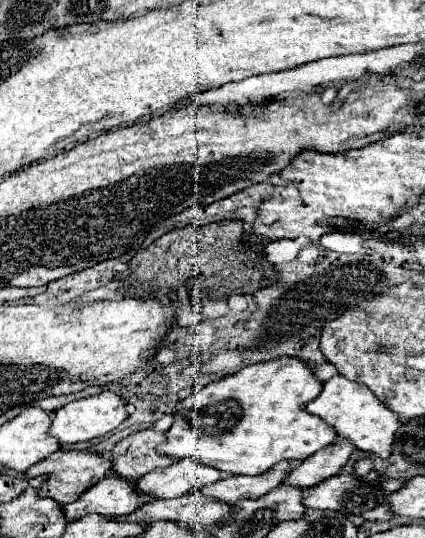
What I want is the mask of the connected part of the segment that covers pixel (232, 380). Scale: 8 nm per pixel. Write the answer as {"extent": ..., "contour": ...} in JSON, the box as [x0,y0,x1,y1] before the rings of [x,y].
{"extent":[157,358,337,476],"contour":[[[277,358],[277,360],[271,360],[271,362],[261,362],[261,364],[245,366],[245,368],[241,368],[239,372],[235,372],[235,374],[231,374],[231,376],[225,376],[225,378],[221,378],[221,380],[215,380],[215,382],[203,386],[203,388],[195,388],[193,394],[191,394],[187,400],[183,400],[183,402],[181,402],[181,408],[175,412],[173,426],[165,432],[165,442],[163,442],[161,446],[157,446],[157,452],[159,452],[159,454],[165,454],[165,456],[169,456],[169,458],[179,458],[179,460],[181,460],[181,458],[195,458],[197,462],[201,462],[201,464],[205,464],[205,466],[213,466],[213,468],[217,468],[217,470],[221,470],[221,472],[229,472],[229,474],[247,474],[247,476],[263,474],[265,470],[269,470],[271,466],[275,466],[275,464],[281,462],[281,460],[305,460],[305,458],[311,456],[313,452],[317,452],[317,450],[321,450],[321,448],[333,444],[335,438],[337,438],[337,434],[333,432],[333,428],[329,428],[327,422],[323,422],[323,420],[317,418],[317,416],[307,414],[307,412],[301,408],[303,404],[307,404],[309,400],[313,400],[313,398],[321,392],[321,386],[323,386],[323,384],[313,376],[311,368],[309,368],[303,360],[297,360],[297,358]]]}

